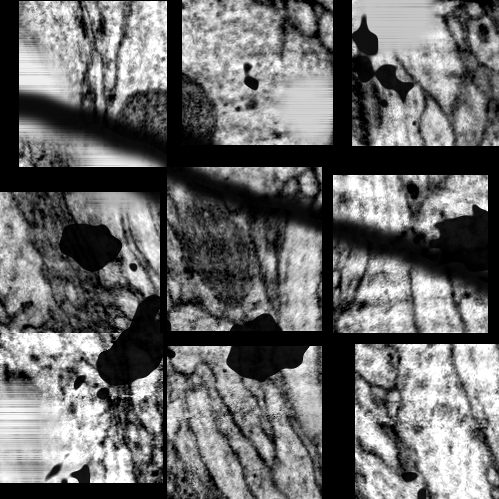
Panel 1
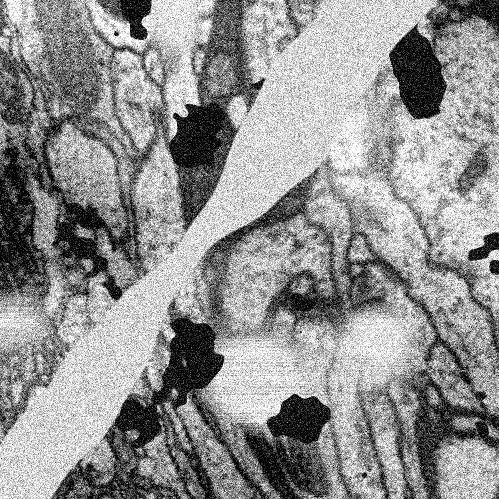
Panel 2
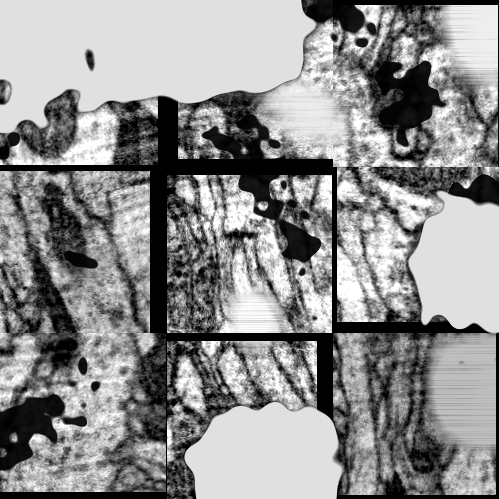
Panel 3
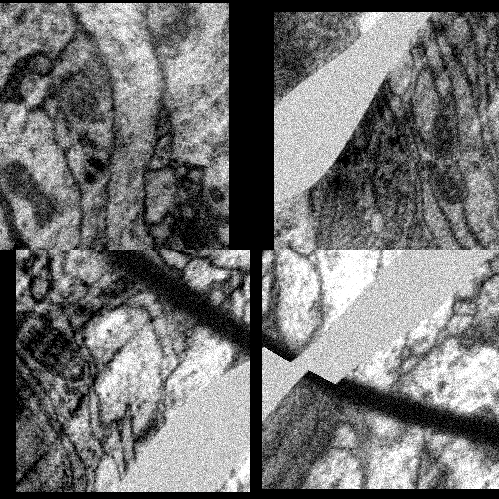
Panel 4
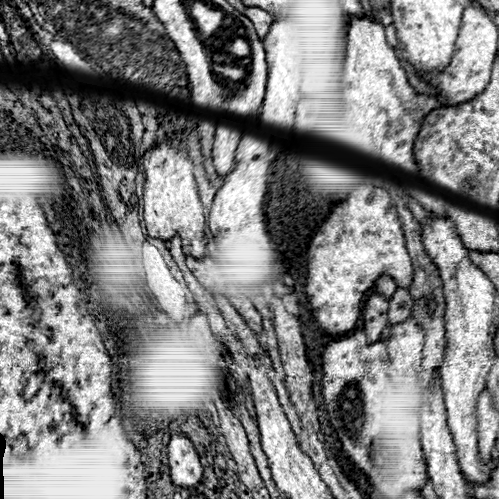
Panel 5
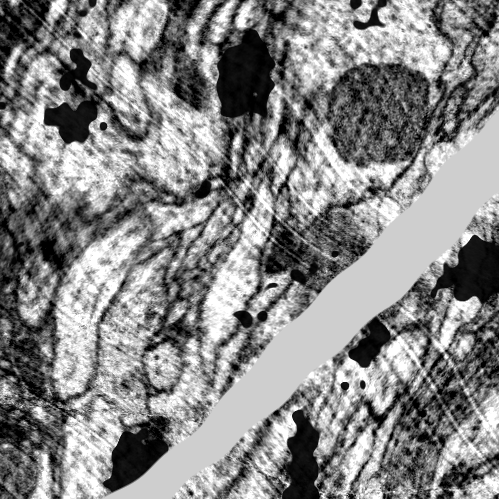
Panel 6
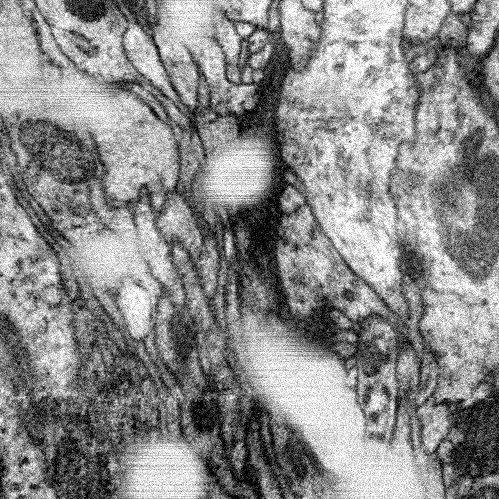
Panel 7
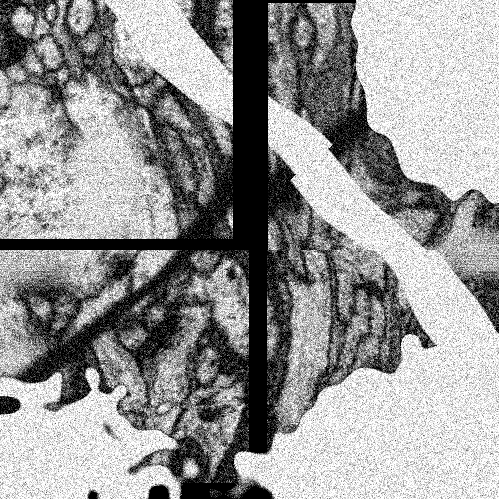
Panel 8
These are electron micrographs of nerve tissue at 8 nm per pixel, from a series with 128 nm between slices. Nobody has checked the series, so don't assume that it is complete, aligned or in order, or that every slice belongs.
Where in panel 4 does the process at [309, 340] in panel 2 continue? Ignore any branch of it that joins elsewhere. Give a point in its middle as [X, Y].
[61, 127]

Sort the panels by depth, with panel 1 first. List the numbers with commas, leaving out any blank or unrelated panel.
1, 6, 3, 8, 2, 5, 4, 7

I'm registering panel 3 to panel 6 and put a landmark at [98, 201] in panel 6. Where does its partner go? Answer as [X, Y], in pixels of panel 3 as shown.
[14, 479]

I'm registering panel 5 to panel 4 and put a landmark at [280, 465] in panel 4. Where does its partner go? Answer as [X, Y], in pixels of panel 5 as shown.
[298, 192]

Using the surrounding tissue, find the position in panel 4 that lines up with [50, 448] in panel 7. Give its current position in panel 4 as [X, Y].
[318, 222]

